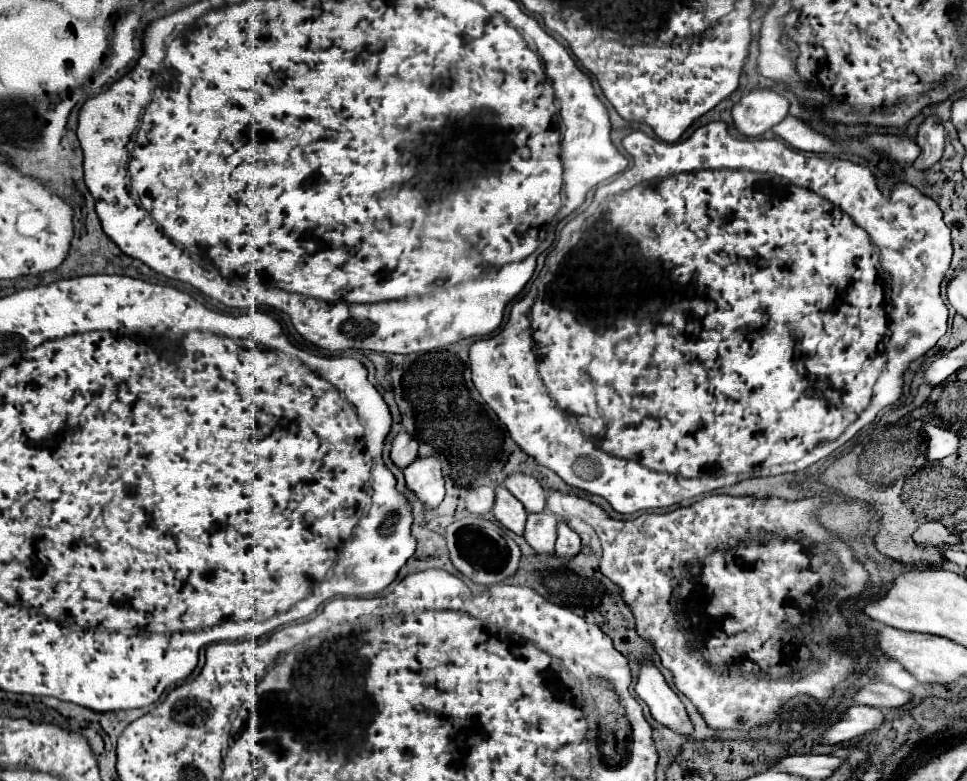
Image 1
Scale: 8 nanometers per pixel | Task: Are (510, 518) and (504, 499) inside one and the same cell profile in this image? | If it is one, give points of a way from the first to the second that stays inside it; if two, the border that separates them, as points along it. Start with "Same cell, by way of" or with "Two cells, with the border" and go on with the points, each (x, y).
Same cell, by way of (506, 509)

